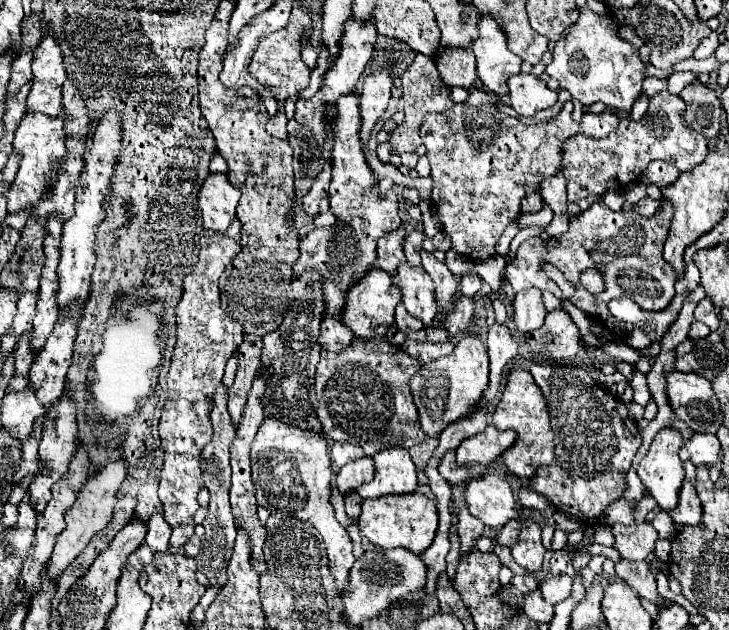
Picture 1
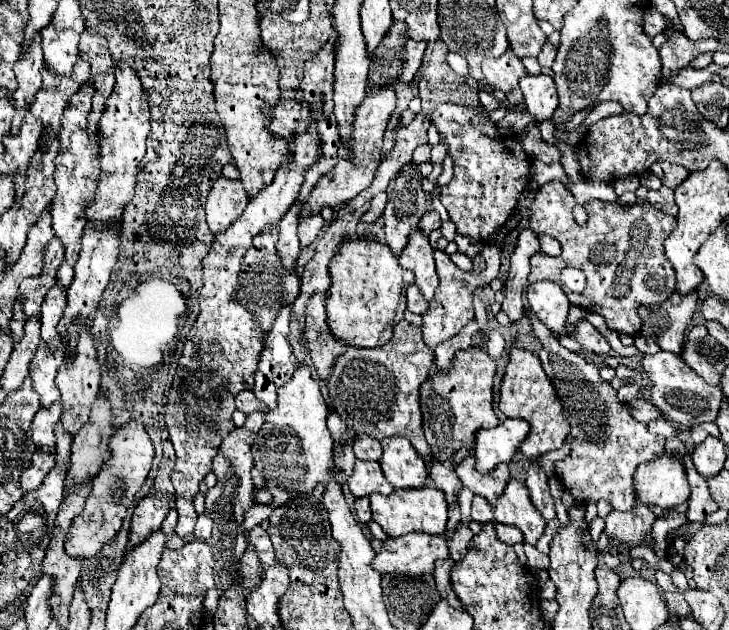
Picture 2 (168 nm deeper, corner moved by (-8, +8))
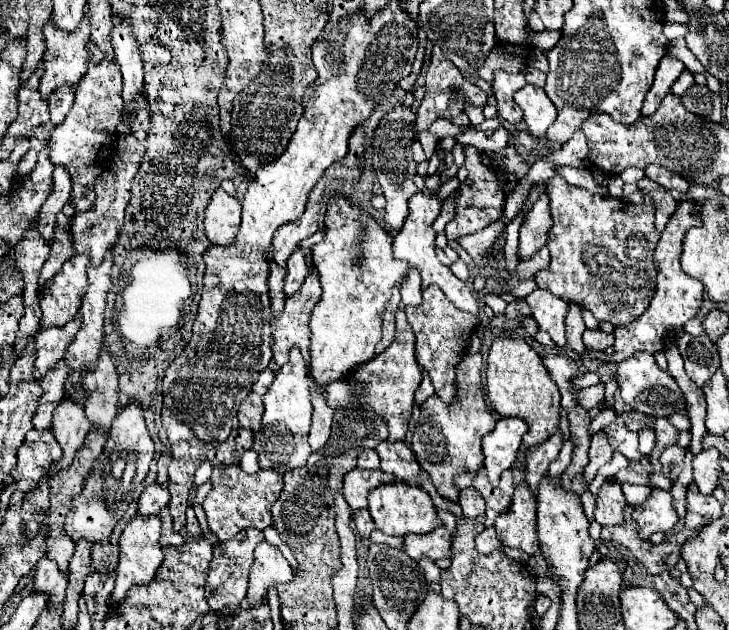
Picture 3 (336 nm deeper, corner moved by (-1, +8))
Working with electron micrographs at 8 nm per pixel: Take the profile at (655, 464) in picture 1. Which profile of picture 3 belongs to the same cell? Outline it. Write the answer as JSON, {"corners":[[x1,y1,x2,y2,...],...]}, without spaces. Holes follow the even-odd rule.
{"corners":[[654,488,650,498,642,506,636,506,632,518,638,524,638,536,642,540,648,540,654,532,670,530,678,522,678,514,672,506,672,494]]}

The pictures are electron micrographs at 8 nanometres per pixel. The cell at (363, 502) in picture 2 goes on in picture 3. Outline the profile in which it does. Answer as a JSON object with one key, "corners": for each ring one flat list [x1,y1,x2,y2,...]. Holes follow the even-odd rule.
{"corners":[[356,510,352,514,352,520,354,520,354,526,356,526,356,532,362,536,362,538,368,538,370,532,376,528,374,526,374,520,370,518,370,512,368,510]]}

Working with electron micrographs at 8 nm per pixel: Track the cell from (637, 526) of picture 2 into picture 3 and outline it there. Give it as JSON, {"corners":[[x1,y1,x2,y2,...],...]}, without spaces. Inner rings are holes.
{"corners":[[608,476,606,482,600,486,598,494,596,494,596,508,594,508,594,520,602,526,614,526,614,524,622,524,622,512,626,506,626,498,622,494,620,484,610,482,614,480,614,476]]}

